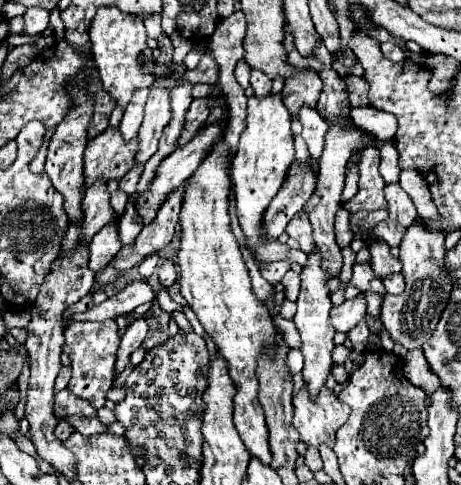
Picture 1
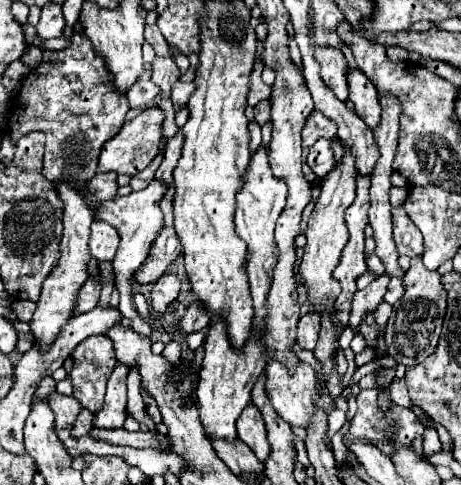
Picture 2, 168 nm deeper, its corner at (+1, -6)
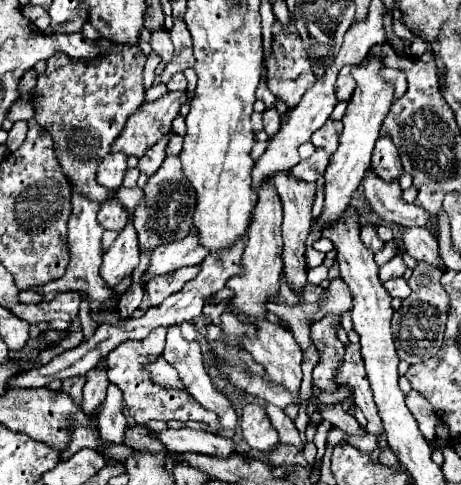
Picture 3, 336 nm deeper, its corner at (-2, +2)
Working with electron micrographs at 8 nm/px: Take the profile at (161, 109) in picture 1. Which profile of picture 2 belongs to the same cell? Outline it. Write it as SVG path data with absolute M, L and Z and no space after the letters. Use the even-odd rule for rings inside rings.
M155 56L155 60L153 60L153 78L151 80L161 88L161 94L159 94L161 98L171 96L171 86L179 80L179 76L181 76L181 72L179 72L179 68L173 62L171 56L167 56L167 58Z

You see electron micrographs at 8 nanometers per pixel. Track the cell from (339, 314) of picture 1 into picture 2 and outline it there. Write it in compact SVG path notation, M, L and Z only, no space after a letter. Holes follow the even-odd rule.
M381 274L373 284L369 284L365 290L359 290L353 296L353 310L351 310L351 318L349 318L349 328L357 330L359 322L365 318L365 314L375 310L383 302L389 280L391 280L389 274Z

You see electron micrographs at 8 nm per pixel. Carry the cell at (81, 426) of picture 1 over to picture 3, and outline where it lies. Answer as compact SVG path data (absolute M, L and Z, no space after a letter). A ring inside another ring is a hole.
M166 428L162 432L152 432L156 440L160 440L168 452L202 452L214 456L230 456L236 450L230 438L222 438L214 432L190 430L190 428Z

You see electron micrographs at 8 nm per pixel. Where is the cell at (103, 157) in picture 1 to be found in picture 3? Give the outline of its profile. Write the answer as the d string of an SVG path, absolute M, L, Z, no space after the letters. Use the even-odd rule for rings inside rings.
M168 92L156 102L144 102L126 122L124 130L112 144L112 152L124 152L126 156L142 158L162 136L172 128L172 120L178 116L180 104L186 100L186 92Z

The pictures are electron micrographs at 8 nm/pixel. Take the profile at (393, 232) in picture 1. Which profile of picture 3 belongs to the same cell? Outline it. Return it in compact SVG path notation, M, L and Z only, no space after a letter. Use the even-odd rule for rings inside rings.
M404 228L402 230L402 242L406 252L416 258L424 260L432 266L436 266L438 260L438 240L426 230L426 228Z

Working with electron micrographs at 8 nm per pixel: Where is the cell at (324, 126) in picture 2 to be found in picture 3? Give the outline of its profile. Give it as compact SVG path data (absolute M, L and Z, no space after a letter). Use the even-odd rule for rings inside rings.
M328 118L328 122L324 124L324 128L318 128L318 130L312 134L310 142L312 142L316 148L324 148L326 152L332 152L332 150L336 150L340 132L342 132L342 122Z

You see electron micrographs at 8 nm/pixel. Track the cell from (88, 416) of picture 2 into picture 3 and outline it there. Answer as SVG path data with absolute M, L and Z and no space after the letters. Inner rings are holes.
M104 362L94 368L92 372L86 374L86 384L82 388L82 410L92 416L94 410L102 404L104 400L104 392L108 388L108 378L104 376Z

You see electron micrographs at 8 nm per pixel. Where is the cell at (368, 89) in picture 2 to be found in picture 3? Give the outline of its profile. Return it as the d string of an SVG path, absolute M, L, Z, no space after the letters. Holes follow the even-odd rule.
M384 134L376 140L374 152L372 152L372 168L376 168L376 172L380 172L380 176L384 176L384 180L396 180L402 174L398 150L388 134Z

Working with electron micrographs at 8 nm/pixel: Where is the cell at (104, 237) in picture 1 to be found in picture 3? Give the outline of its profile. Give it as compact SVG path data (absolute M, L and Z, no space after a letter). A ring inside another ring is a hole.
M108 200L108 204L102 204L102 206L100 206L98 224L100 224L104 230L120 232L120 230L124 228L126 220L128 220L128 214L120 208L120 204L116 204L116 200Z

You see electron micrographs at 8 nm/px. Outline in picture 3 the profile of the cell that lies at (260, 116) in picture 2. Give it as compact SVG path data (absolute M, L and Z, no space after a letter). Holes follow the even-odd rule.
M276 108L264 110L262 120L264 120L264 132L272 138L280 130L280 114L278 114L278 110Z

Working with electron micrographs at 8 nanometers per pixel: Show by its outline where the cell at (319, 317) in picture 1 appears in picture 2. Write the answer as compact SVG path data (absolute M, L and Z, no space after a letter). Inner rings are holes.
M343 142L343 160L341 164L337 164L321 182L321 194L319 200L315 204L315 210L307 222L307 246L305 246L305 254L299 266L299 274L303 276L305 288L309 288L309 300L313 300L313 310L323 310L323 308L331 308L335 296L339 296L341 286L339 282L333 278L333 270L341 260L341 252L347 244L347 226L345 226L345 210L353 204L355 200L355 176L357 176L357 168L355 168L355 156L353 152L349 152L349 146Z

